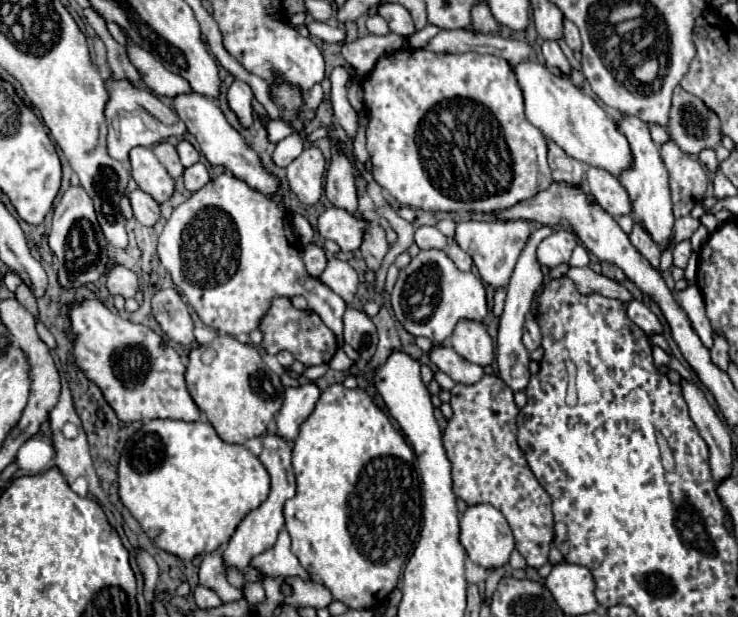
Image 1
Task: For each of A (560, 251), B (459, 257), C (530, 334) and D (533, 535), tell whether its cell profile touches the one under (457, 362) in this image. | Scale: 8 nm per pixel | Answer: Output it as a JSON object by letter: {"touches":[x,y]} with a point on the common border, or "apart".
{"A":"apart","B":"apart","C":"apart","D":{"touches":[472,383]}}

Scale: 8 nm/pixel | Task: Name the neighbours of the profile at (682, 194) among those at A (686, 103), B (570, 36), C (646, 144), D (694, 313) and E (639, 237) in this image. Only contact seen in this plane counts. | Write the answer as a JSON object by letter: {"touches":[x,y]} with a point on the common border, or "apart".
{"A":{"touches":[682,150]},"B":"apart","C":{"touches":[668,181]},"D":"apart","E":"apart"}

